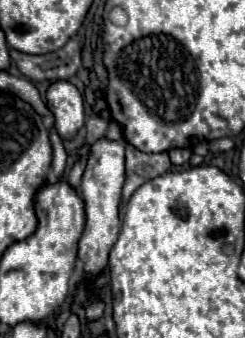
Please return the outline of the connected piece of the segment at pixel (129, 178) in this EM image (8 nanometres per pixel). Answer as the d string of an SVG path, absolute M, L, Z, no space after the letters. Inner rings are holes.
M126 143L126 183L122 197L128 199L140 185L166 173L170 167L168 153L142 153L134 145Z

